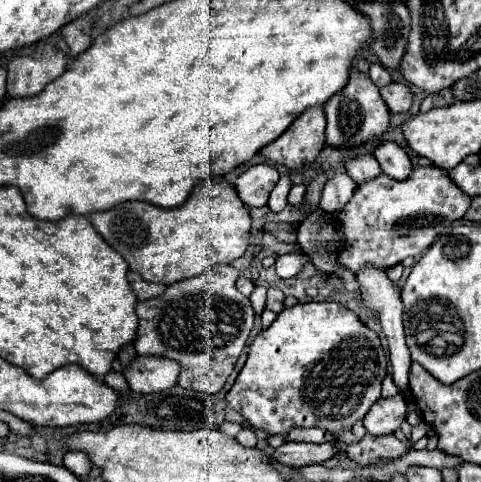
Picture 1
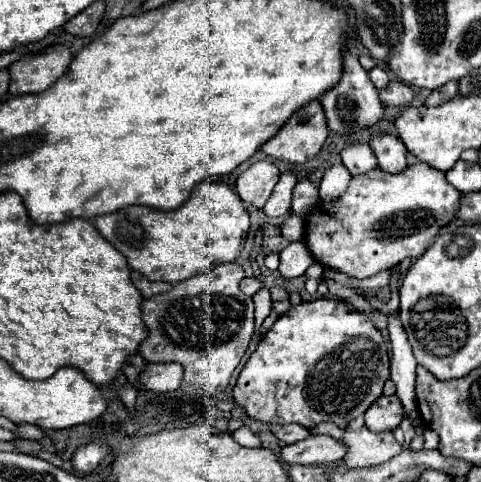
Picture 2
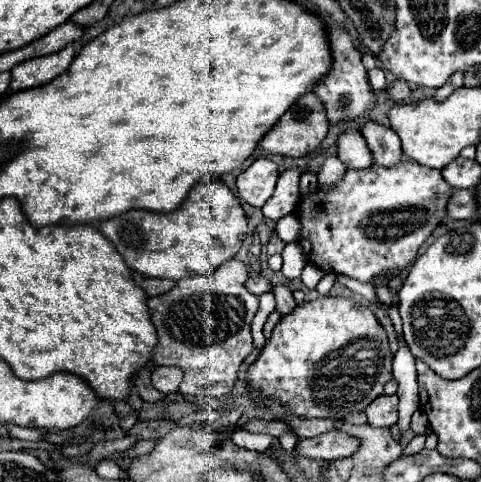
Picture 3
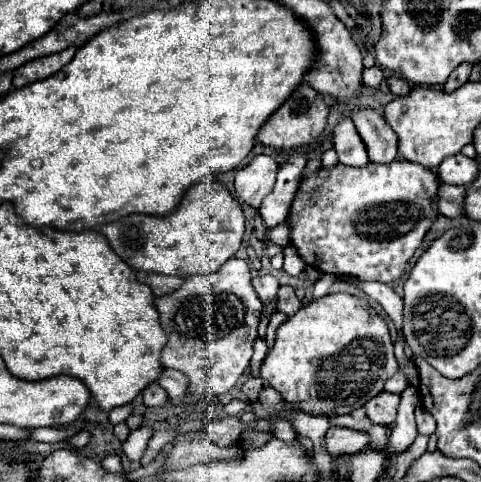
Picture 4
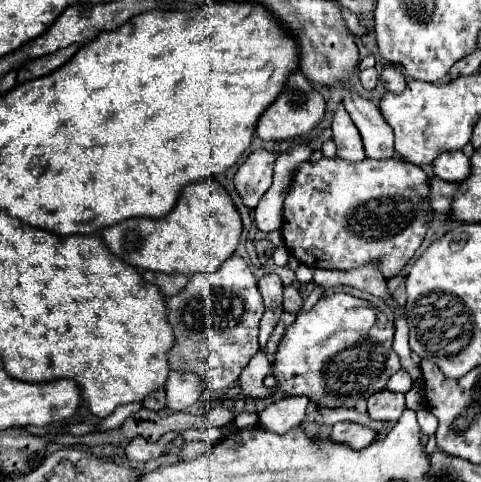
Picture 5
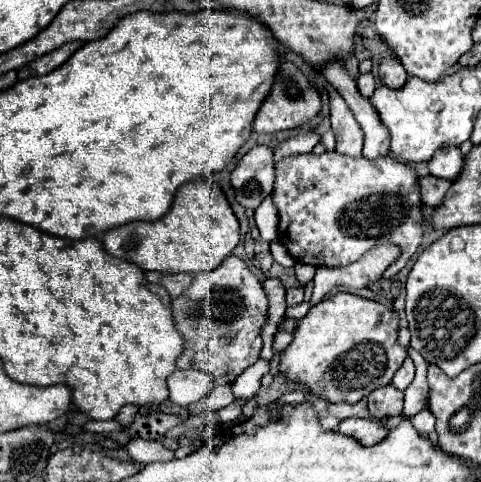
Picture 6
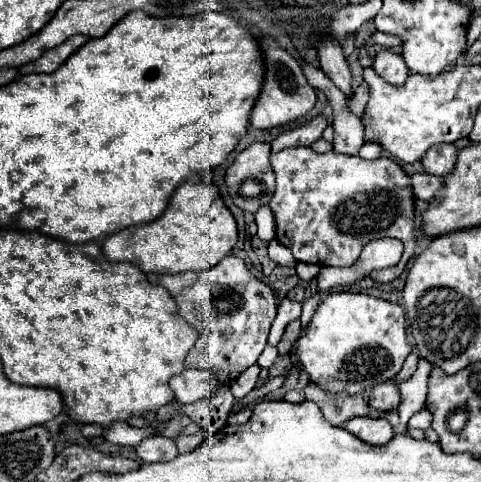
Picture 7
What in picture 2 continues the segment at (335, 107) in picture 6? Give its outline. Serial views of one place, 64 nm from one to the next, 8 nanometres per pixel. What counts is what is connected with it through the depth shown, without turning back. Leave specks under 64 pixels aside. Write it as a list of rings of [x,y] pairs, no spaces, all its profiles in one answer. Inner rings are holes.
[[[350,144],[342,150],[342,164],[348,168],[352,176],[366,174],[370,170],[378,168],[376,156],[368,144]]]

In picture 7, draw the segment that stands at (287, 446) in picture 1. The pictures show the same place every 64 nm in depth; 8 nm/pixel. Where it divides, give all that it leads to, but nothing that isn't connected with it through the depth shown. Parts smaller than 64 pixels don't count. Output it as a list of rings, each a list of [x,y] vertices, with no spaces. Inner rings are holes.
[[[368,416],[352,418],[344,424],[344,428],[356,438],[360,438],[362,442],[374,444],[374,446],[386,444],[394,436],[394,430],[386,418],[368,418]]]

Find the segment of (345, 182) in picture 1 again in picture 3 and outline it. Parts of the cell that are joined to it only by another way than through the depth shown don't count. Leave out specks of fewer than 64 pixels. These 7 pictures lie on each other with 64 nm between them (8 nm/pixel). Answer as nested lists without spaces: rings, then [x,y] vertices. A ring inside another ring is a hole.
[[[330,156],[330,158],[326,158],[324,166],[320,168],[318,186],[322,190],[332,190],[334,186],[338,186],[342,182],[344,174],[346,174],[346,166],[336,156]]]

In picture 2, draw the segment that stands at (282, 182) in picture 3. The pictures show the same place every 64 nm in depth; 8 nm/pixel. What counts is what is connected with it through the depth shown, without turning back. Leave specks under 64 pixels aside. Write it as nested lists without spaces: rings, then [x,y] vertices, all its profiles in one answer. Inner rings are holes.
[[[282,174],[280,182],[274,186],[274,192],[264,206],[264,212],[268,216],[284,216],[290,210],[290,198],[292,198],[294,186],[296,186],[296,176],[294,174]]]

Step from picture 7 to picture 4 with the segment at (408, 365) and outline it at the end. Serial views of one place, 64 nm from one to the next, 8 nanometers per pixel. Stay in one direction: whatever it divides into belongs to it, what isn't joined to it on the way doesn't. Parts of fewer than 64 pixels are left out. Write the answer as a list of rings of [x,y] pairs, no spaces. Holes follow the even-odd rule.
[[[396,372],[388,382],[386,382],[386,392],[396,392],[396,394],[400,394],[402,390],[404,390],[404,382],[406,382],[406,378],[404,376],[400,376],[400,372]]]

